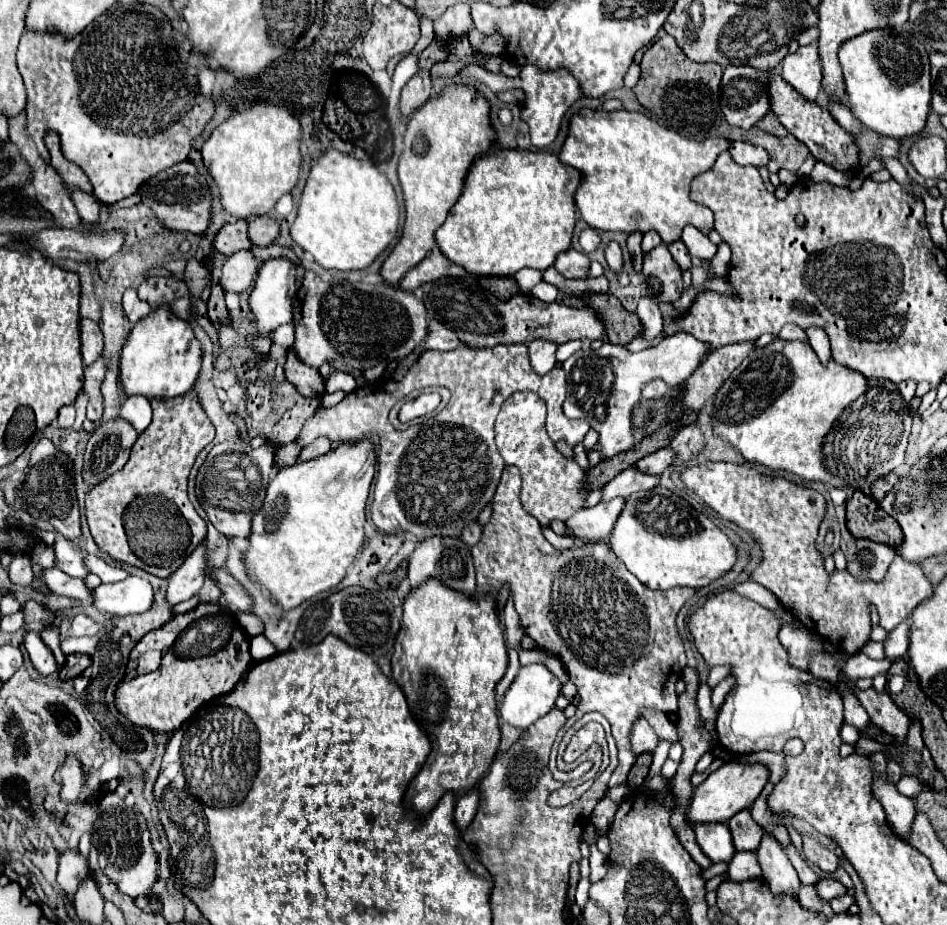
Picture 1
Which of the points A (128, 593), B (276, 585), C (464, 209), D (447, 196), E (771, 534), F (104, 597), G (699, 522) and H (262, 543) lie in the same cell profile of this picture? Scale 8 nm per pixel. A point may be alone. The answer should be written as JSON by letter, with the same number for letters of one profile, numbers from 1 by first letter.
{"A":1,"B":2,"C":3,"D":4,"E":5,"F":1,"G":6,"H":2}

